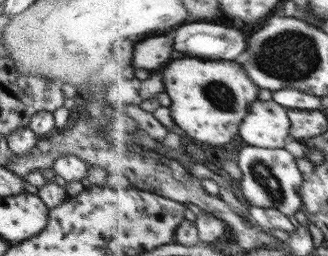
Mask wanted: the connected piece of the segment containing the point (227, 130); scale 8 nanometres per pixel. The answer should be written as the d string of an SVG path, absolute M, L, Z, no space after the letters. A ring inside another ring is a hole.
M180 58L168 63L163 82L172 100L169 108L173 122L195 142L214 146L228 144L238 134L250 104L260 94L260 88L252 82L242 64L232 60Z

